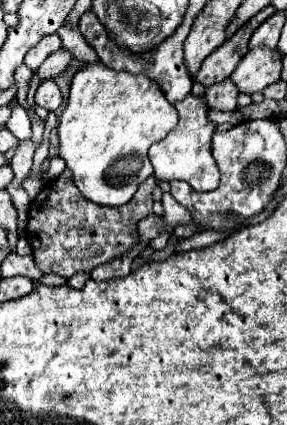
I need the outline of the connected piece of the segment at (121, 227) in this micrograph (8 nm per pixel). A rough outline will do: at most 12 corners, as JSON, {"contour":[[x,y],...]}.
{"contour":[[71,170],[29,206],[43,274],[127,254],[153,214],[149,176],[121,208],[89,202]]}

